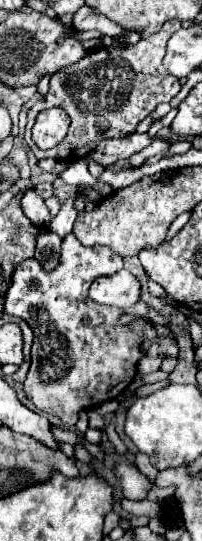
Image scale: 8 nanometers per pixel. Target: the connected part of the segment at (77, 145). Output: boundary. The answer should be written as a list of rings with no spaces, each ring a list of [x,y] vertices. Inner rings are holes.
[[[169,20],[163,24],[163,28],[149,38],[143,38],[141,42],[125,48],[125,50],[111,50],[111,48],[97,48],[91,50],[83,60],[77,64],[57,72],[51,76],[51,88],[45,98],[41,98],[31,110],[29,110],[29,122],[27,122],[27,144],[33,150],[33,154],[43,158],[57,158],[57,160],[79,160],[85,158],[91,150],[97,148],[97,144],[103,138],[123,138],[135,132],[137,124],[161,102],[169,102],[181,88],[179,78],[169,74],[163,66],[165,46],[173,32],[181,28],[179,20]],[[47,108],[63,108],[69,118],[71,126],[67,136],[61,144],[57,144],[51,150],[41,150],[35,142],[31,142],[31,126],[41,110]],[[107,120],[111,128],[105,134],[97,134],[95,122]]]

